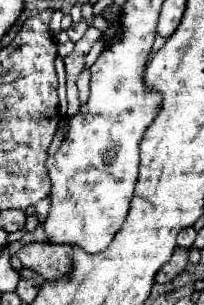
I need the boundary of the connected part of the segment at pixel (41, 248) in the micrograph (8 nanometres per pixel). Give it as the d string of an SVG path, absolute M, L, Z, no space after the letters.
M25 244L17 258L21 264L37 274L41 274L45 280L59 280L71 274L73 266L73 248L67 244Z

